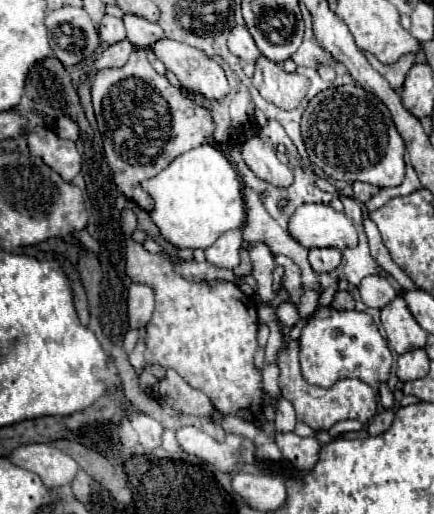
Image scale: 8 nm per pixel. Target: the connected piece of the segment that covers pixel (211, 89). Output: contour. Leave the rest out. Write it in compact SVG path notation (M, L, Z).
M168 37L158 39L150 49L166 69L178 77L182 87L206 99L222 99L228 93L228 81L222 67L202 51Z

